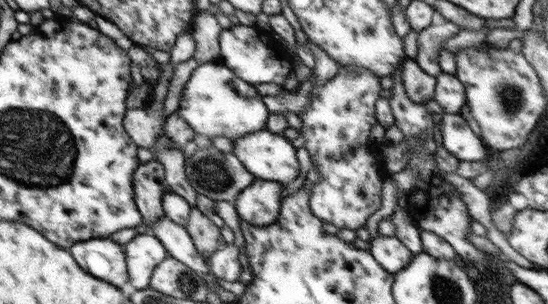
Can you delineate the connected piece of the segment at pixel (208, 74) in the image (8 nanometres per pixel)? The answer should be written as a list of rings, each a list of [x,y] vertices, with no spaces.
[[[220,60],[199,65],[182,90],[177,114],[195,133],[206,135],[210,140],[227,137],[233,142],[247,133],[267,129],[268,108],[262,101],[263,96],[255,86],[238,76]]]

